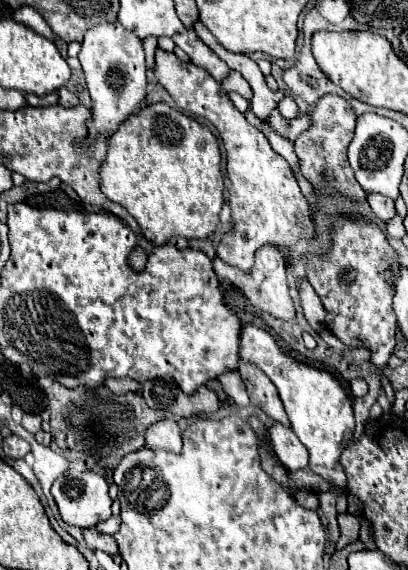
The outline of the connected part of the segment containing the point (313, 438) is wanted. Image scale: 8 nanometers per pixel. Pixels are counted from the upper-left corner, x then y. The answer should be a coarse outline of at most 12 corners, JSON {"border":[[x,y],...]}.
{"border":[[242,328],[240,356],[278,388],[308,468],[346,488],[352,402],[332,374]]}

